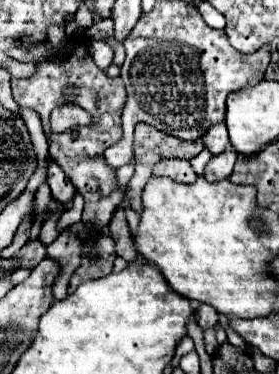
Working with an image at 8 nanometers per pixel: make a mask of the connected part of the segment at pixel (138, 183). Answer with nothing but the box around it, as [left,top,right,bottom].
[127,125,203,215]

